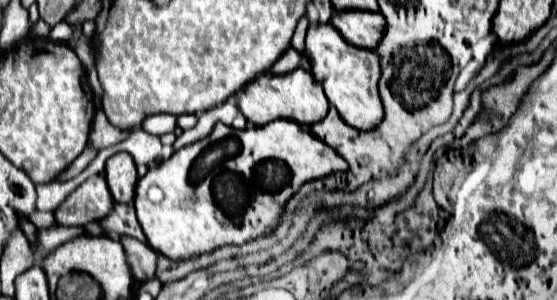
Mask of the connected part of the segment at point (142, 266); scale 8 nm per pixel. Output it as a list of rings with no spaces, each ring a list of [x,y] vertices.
[[[122,236],[120,242],[124,246],[126,262],[132,270],[132,276],[138,282],[144,282],[144,280],[152,278],[154,270],[156,270],[156,252],[148,244],[144,244],[144,242],[140,242],[132,236]]]

